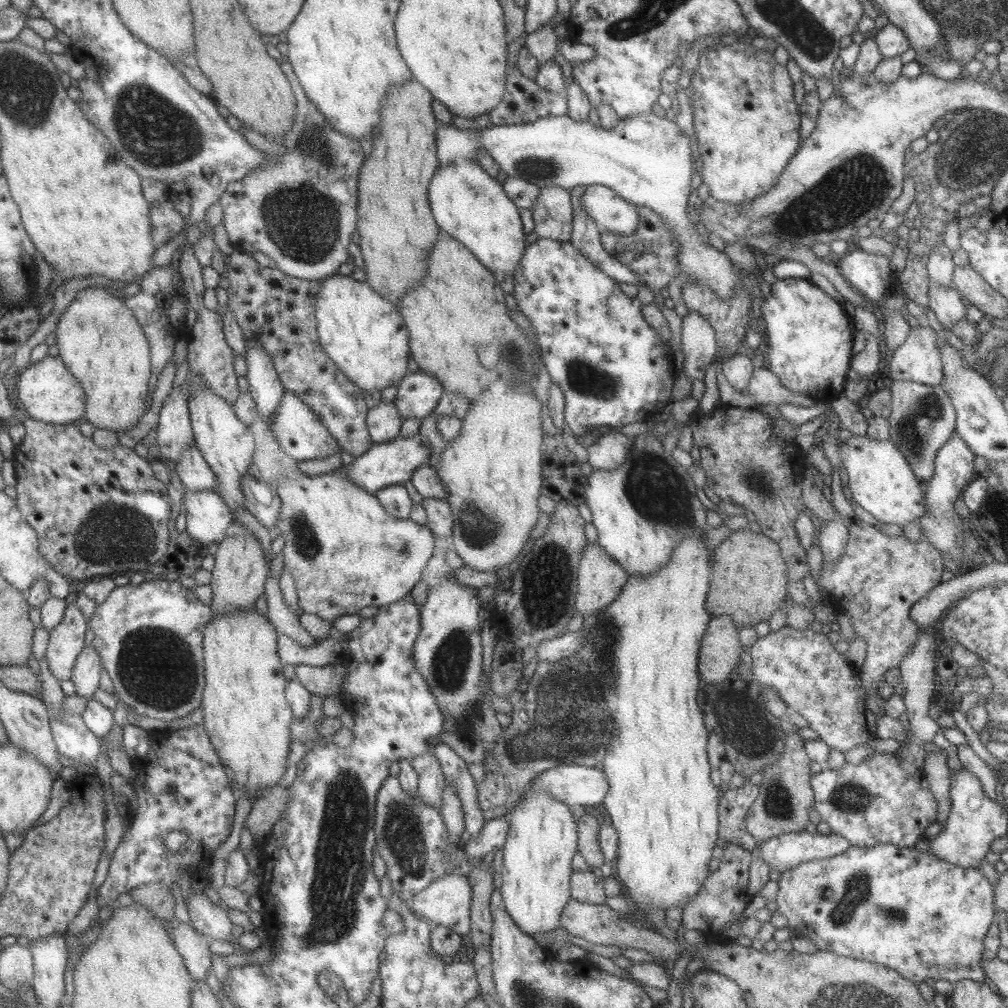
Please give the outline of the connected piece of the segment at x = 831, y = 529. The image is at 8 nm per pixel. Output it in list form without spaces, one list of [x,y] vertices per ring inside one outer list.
[[[835,517],[829,523],[822,524],[817,534],[817,542],[823,561],[835,563],[841,558],[847,544],[847,534],[847,521],[841,517]]]

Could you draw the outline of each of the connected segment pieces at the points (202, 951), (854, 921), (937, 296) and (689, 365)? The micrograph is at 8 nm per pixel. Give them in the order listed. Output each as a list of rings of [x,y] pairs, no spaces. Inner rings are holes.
[[[176,921],[175,927],[171,929],[171,940],[181,955],[191,980],[203,982],[212,972],[208,938],[195,931],[191,925]]]
[[[877,844],[873,847],[849,846],[845,852],[838,856],[827,859],[815,859],[803,862],[797,867],[791,867],[780,872],[778,881],[778,891],[775,898],[777,914],[785,917],[786,927],[790,937],[807,938],[815,944],[817,951],[832,952],[836,955],[846,956],[855,960],[866,960],[867,962],[877,963],[887,968],[897,971],[903,978],[919,984],[925,978],[931,980],[947,980],[957,982],[961,979],[974,980],[975,982],[985,981],[983,969],[979,967],[982,960],[983,938],[985,932],[993,920],[994,898],[993,887],[980,869],[963,868],[954,866],[949,862],[938,860],[928,852],[919,852],[911,847],[897,847],[891,844]]]
[[[929,283],[928,308],[935,313],[937,321],[947,330],[951,331],[953,323],[964,319],[967,304],[963,301],[956,290],[936,286]]]
[[[697,312],[682,318],[680,342],[683,353],[683,374],[692,380],[704,380],[709,365],[715,365],[715,331]]]

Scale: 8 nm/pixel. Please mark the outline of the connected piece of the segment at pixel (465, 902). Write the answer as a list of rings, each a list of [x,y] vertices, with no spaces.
[[[445,874],[427,885],[408,901],[409,910],[431,924],[440,926],[463,936],[469,932],[469,908],[471,906],[471,885],[466,876]]]

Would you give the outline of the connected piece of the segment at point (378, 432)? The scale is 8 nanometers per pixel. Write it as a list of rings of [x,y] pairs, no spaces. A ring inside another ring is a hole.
[[[380,400],[377,405],[368,409],[364,422],[372,443],[384,443],[399,437],[402,420],[392,402]]]

